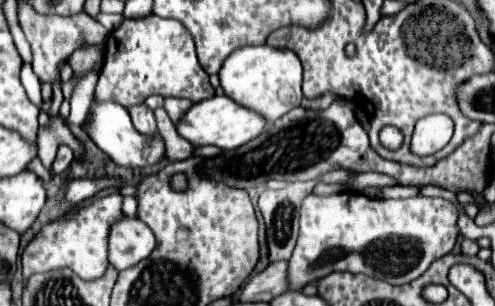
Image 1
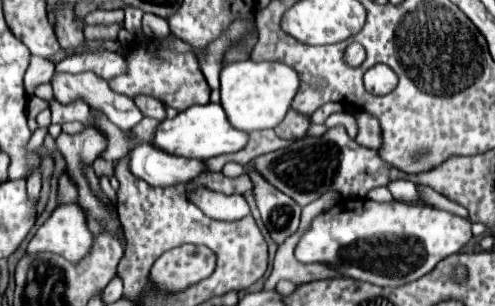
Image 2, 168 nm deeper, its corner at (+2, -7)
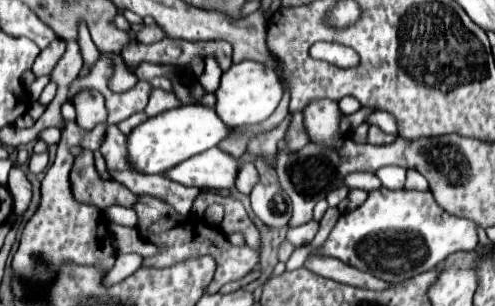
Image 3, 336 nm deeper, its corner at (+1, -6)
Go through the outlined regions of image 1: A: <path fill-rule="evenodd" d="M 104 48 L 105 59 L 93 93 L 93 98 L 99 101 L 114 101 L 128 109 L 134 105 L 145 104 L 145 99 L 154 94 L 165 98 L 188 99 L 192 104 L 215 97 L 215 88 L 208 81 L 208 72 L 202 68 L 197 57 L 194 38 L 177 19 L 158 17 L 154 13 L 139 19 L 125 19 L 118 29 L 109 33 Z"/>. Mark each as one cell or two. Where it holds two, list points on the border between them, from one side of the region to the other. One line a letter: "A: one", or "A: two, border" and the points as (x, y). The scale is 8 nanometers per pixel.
A: one

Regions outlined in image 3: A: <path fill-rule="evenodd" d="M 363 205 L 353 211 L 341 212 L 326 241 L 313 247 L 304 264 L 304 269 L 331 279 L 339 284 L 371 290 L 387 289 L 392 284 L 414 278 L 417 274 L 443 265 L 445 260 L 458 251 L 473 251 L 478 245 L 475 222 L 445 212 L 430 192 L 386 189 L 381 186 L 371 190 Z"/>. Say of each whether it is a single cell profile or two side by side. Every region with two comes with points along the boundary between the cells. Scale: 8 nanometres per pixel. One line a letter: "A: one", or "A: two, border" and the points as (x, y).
A: two, border (312, 254), (315, 253), (322, 258), (340, 259), (359, 270), (368, 272), (391, 284)

